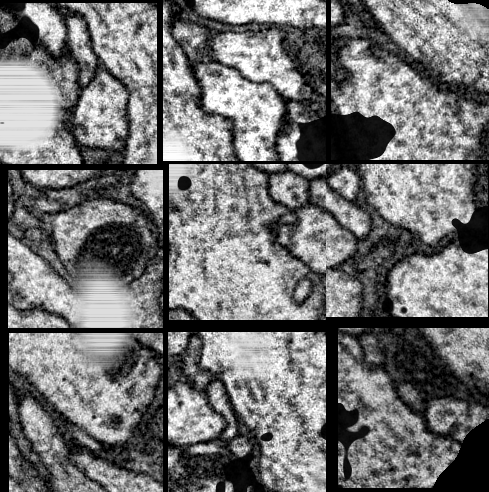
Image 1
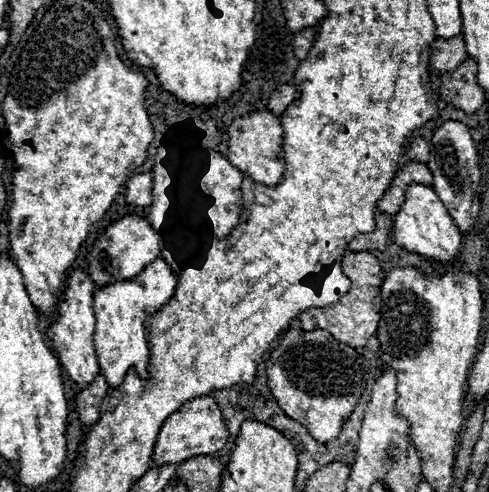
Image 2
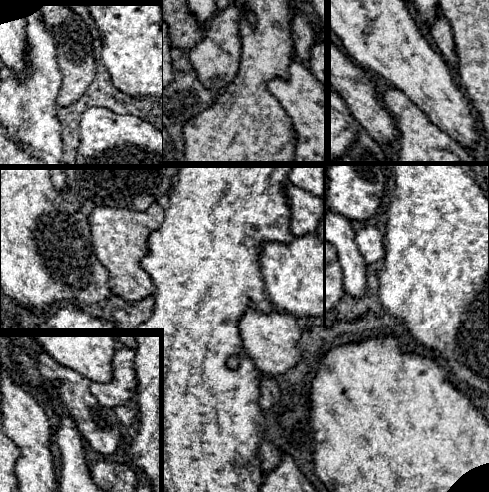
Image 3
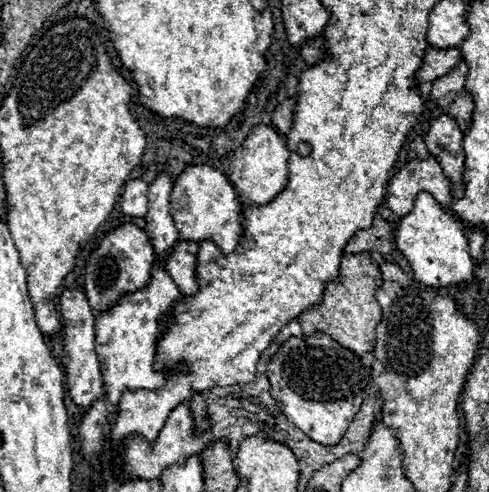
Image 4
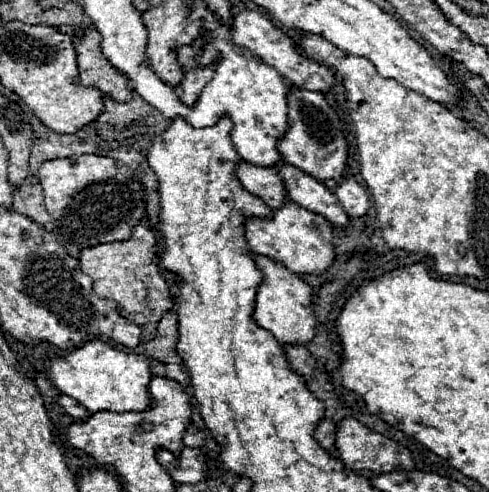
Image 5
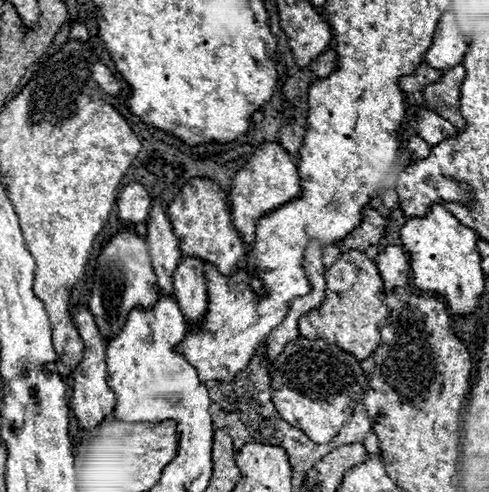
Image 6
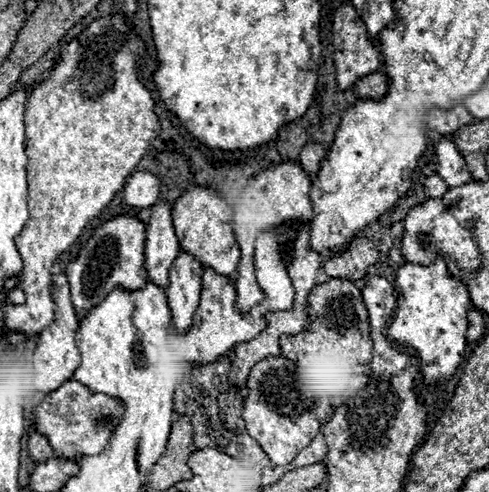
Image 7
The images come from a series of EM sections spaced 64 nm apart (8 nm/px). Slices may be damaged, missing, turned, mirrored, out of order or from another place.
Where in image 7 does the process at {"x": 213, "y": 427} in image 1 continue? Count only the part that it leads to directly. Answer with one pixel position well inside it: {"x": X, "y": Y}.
{"x": 431, "y": 318}

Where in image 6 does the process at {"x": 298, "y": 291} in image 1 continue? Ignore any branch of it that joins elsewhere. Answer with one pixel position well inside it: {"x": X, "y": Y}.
{"x": 271, "y": 179}

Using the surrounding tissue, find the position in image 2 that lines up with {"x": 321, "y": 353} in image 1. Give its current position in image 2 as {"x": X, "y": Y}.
{"x": 300, "y": 128}

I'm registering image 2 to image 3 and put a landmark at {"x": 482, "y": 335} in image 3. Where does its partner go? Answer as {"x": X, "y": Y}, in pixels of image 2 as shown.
{"x": 71, "y": 57}

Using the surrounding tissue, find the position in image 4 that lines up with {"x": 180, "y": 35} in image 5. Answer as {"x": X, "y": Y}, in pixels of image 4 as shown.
{"x": 140, "y": 441}

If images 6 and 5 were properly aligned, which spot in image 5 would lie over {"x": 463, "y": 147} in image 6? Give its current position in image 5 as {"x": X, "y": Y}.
{"x": 163, "y": 470}

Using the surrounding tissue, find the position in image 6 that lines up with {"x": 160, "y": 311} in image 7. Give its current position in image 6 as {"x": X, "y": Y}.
{"x": 178, "y": 333}

